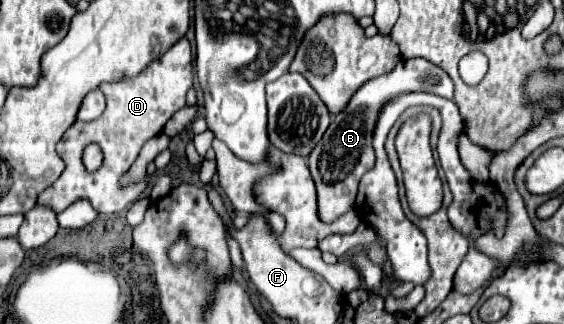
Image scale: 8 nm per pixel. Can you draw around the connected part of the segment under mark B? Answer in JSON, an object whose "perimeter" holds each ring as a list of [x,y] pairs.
{"perimeter":[[[415,58],[415,60],[399,62],[391,72],[369,80],[357,90],[357,94],[351,98],[347,108],[335,116],[335,120],[329,124],[327,132],[323,134],[323,140],[313,148],[313,154],[309,154],[307,158],[311,176],[317,186],[319,220],[329,224],[339,216],[343,216],[345,212],[353,210],[357,184],[361,176],[375,162],[371,140],[373,140],[373,128],[377,124],[377,114],[387,100],[393,100],[395,96],[405,92],[431,92],[443,98],[453,98],[453,80],[439,66]]]}

